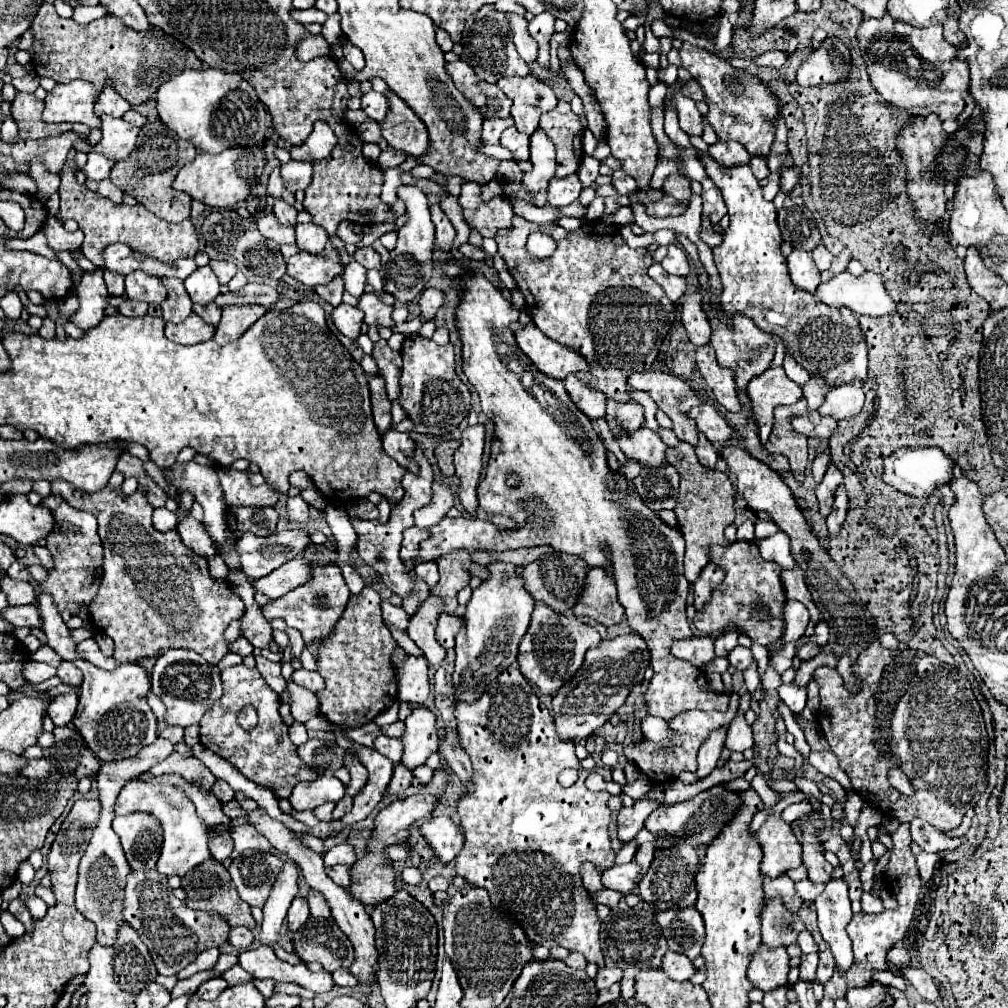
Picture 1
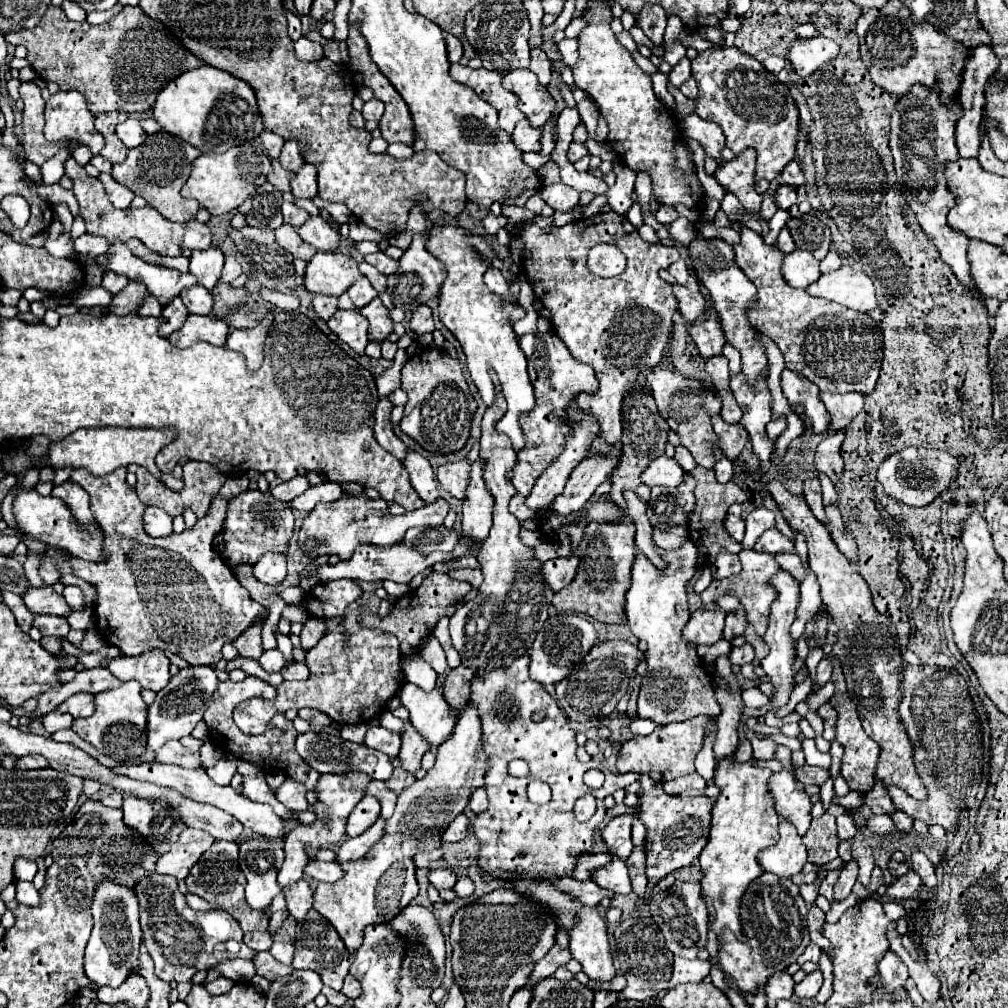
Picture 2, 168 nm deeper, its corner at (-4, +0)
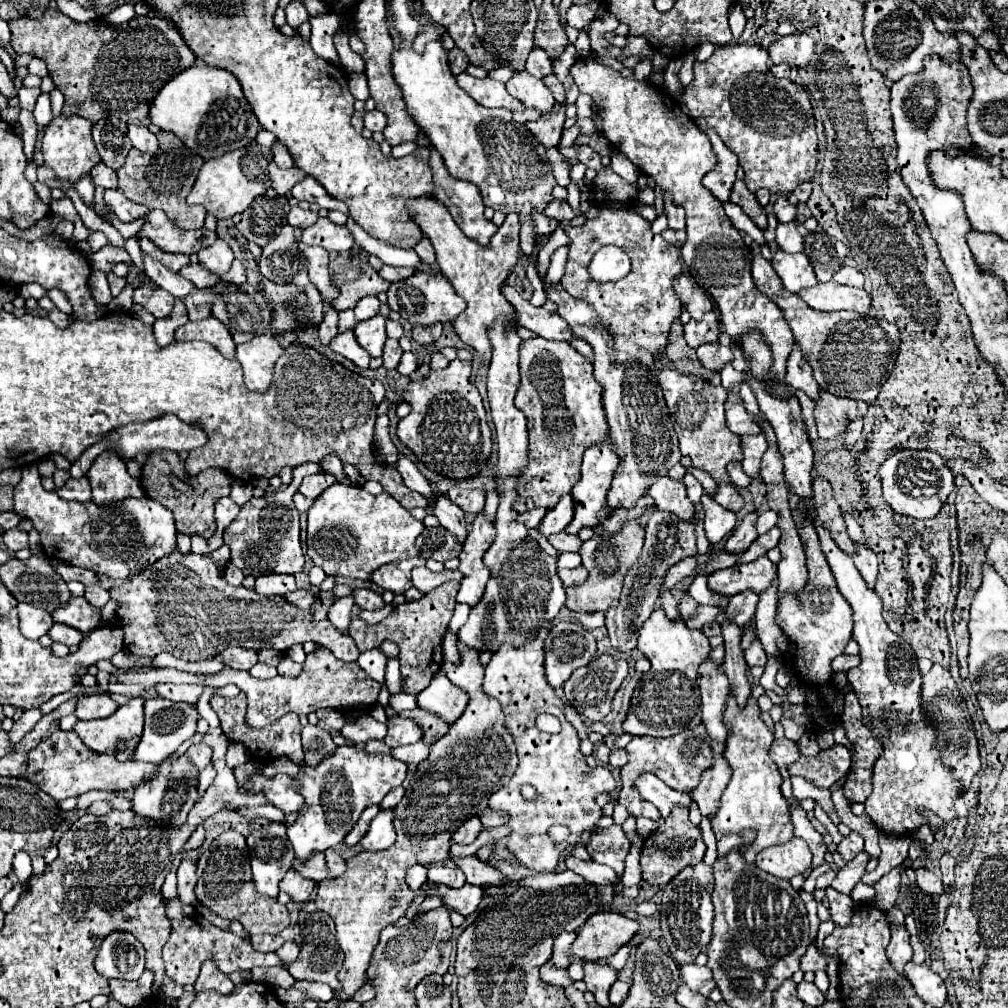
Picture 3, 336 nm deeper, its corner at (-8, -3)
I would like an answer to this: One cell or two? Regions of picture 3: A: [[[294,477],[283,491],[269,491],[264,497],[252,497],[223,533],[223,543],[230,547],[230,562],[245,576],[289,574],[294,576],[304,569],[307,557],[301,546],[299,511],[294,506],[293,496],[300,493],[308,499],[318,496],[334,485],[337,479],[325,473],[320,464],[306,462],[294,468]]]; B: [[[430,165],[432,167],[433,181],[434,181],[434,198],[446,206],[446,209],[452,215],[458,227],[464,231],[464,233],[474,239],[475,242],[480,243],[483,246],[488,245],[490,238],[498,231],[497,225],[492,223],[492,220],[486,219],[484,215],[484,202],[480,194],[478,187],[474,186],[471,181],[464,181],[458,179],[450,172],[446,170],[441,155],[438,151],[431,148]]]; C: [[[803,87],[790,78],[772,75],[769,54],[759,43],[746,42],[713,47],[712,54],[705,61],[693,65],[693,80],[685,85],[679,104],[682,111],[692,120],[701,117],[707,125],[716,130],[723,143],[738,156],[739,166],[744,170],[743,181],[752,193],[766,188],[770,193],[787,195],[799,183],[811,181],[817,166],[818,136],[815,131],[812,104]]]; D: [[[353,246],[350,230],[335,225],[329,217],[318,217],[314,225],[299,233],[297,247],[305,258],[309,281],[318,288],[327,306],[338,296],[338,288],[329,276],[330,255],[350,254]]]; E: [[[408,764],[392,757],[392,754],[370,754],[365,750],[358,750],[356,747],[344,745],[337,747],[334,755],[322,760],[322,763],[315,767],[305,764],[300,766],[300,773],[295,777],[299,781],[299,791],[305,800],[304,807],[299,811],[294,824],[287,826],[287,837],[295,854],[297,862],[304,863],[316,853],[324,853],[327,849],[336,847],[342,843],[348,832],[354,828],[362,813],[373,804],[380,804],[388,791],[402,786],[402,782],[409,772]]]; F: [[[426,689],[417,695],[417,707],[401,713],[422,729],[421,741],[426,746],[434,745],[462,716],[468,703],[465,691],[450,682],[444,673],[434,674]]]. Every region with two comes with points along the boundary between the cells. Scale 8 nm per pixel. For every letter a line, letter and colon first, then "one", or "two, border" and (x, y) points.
A: two, border (322, 471), (308, 473), (299, 482), (298, 491)
B: one
C: one
D: two, border (298, 238), (305, 244), (322, 246), (330, 254)
E: one
F: two, border (417, 707), (436, 714), (448, 726)

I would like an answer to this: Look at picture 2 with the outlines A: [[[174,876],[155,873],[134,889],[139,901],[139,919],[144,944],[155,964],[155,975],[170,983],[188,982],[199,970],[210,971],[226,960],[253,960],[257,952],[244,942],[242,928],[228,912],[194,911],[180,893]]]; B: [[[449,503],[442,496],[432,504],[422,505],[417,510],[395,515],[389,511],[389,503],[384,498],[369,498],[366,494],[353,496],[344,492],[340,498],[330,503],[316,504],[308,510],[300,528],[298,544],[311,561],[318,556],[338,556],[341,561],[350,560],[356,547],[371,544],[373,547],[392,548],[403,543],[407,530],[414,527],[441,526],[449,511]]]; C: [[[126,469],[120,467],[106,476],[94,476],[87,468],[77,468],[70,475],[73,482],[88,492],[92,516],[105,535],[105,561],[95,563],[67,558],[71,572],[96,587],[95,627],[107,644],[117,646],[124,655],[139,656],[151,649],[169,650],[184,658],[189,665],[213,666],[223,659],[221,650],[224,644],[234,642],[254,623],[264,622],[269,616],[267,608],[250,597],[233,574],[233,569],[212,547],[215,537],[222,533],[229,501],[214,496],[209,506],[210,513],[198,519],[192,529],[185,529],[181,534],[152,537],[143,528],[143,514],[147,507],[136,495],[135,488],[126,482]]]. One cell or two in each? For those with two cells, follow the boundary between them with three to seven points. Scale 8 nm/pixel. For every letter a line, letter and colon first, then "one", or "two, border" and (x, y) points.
A: one
B: one
C: one

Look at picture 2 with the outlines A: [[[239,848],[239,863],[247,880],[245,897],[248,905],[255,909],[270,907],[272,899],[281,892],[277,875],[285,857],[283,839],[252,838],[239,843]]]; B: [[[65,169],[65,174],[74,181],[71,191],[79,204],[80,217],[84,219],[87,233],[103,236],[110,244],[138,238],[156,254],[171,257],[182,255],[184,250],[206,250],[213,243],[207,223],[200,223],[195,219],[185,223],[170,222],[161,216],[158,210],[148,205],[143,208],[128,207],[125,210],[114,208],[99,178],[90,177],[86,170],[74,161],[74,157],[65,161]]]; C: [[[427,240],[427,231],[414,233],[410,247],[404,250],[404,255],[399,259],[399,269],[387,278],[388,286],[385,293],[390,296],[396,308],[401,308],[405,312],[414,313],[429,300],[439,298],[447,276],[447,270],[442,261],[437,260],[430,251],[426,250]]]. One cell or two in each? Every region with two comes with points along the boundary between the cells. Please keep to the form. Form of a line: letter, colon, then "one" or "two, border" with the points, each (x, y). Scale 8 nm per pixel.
A: one
B: one
C: one

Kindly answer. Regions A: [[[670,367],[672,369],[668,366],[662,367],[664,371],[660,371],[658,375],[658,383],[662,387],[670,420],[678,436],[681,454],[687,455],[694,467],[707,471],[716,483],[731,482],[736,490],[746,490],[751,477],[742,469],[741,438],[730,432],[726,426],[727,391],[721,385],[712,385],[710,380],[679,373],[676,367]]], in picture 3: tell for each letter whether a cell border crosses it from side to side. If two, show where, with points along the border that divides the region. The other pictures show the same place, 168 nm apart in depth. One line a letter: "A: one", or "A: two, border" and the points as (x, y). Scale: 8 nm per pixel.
A: two, border (740, 461), (731, 460), (725, 466), (725, 471), (730, 481)

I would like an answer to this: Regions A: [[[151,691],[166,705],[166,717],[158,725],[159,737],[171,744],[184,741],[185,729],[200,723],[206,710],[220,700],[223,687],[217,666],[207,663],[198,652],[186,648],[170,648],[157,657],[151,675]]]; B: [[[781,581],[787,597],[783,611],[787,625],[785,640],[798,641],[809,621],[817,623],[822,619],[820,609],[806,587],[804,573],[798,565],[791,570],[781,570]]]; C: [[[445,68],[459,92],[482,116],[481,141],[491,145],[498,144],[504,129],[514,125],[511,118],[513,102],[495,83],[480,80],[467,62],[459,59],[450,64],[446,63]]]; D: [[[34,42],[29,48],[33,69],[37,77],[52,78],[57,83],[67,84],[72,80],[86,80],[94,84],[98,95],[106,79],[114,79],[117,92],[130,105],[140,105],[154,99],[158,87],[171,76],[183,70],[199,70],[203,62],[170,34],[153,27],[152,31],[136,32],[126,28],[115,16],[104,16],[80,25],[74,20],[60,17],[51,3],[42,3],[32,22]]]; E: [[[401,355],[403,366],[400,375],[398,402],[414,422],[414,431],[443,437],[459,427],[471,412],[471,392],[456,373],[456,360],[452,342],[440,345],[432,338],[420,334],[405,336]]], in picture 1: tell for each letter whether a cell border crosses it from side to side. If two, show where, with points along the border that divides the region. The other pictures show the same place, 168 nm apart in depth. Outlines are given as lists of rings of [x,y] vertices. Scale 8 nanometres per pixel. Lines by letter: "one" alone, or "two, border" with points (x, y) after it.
A: two, border (185, 728), (174, 724), (163, 726), (158, 730)
B: two, border (787, 599), (797, 599), (806, 608), (810, 620)
C: two, border (510, 117), (491, 117), (483, 121)
D: one
E: one

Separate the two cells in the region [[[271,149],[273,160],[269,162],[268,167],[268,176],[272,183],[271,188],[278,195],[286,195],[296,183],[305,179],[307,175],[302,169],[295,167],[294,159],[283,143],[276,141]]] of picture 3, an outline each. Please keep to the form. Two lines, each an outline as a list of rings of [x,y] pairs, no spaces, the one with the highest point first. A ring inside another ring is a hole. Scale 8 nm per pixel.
[[[276,141],[271,149],[274,163],[276,163],[278,167],[281,167],[282,169],[295,167],[294,159],[292,159],[292,155],[289,154],[288,149],[283,145],[283,143]]]
[[[272,160],[272,162],[269,162],[268,176],[271,179],[271,188],[273,188],[278,195],[286,195],[286,193],[293,189],[296,183],[305,179],[307,175],[298,167],[282,169]]]

